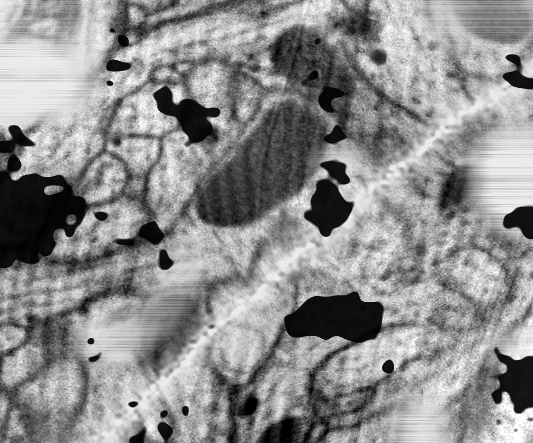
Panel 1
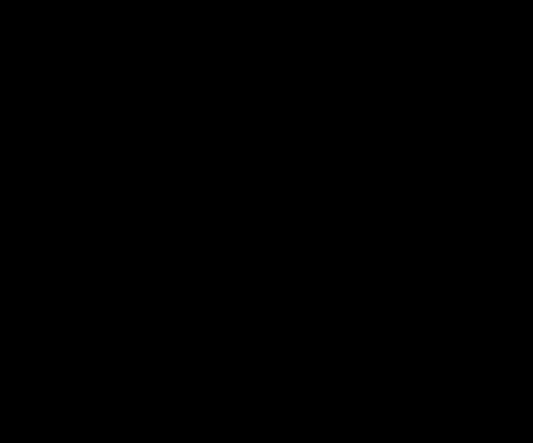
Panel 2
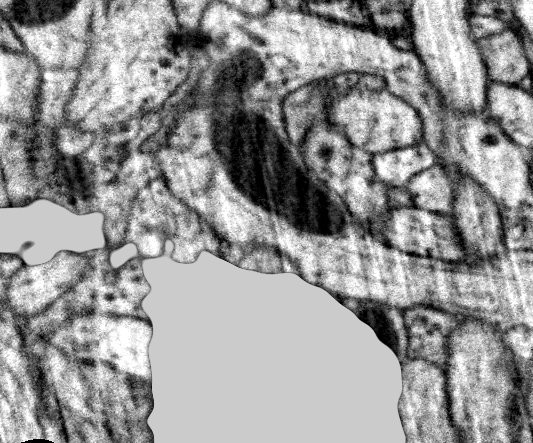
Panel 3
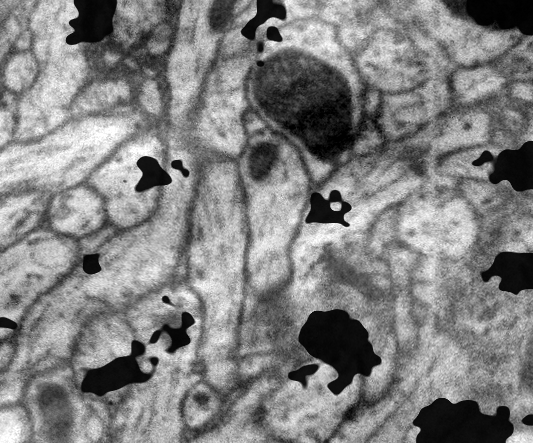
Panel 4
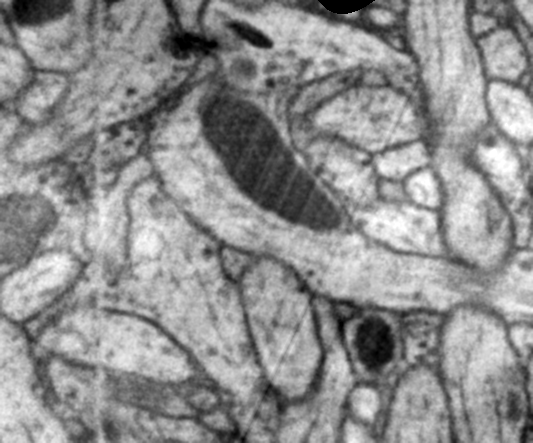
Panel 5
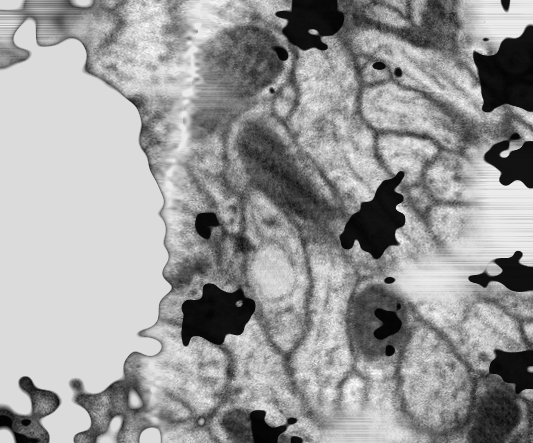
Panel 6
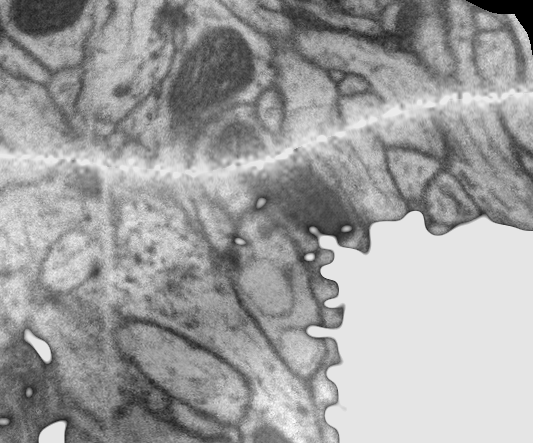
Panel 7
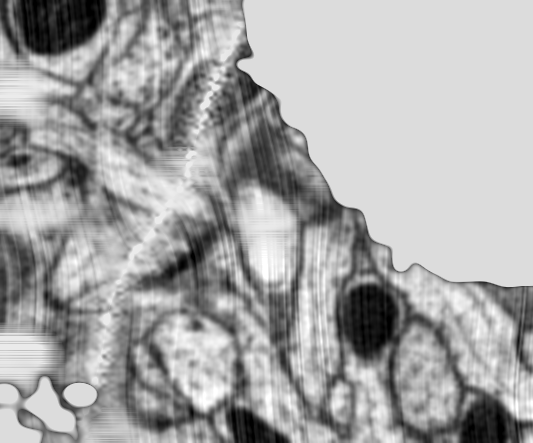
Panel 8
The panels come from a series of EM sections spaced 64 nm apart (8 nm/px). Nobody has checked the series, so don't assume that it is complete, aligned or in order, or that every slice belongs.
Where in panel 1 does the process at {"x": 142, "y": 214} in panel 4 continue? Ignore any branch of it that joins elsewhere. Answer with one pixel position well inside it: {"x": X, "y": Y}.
{"x": 138, "y": 153}

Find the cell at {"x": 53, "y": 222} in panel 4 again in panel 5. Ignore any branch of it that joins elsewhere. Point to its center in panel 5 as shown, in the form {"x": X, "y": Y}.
{"x": 424, "y": 188}

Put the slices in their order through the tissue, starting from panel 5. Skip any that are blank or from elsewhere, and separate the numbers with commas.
5, 3, 1, 7, 6, 8, 4

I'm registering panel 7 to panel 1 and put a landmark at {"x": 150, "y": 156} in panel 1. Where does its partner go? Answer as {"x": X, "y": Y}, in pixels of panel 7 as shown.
{"x": 396, "y": 170}

